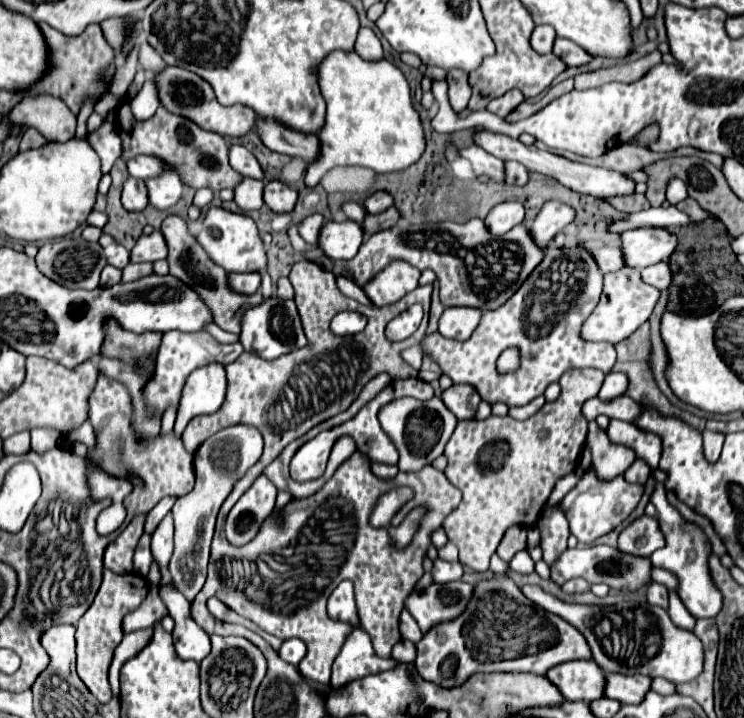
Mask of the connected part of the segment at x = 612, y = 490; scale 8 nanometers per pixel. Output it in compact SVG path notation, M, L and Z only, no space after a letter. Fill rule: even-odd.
M588 467L582 473L576 487L560 501L560 505L562 505L562 509L570 521L572 535L576 535L578 541L590 545L598 537L612 531L616 525L620 525L632 513L632 509L638 505L642 495L644 495L644 485L628 483L624 479L624 475L616 475L614 479L604 481L596 475L594 467Z

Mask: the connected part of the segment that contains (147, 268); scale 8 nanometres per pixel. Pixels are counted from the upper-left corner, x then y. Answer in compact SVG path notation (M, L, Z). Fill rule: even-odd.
M128 263L124 267L124 275L122 275L122 281L120 283L128 283L128 281L136 281L136 279L142 279L146 275L152 275L154 269L152 269L152 263Z

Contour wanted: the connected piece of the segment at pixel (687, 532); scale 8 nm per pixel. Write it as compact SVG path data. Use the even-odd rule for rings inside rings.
M662 485L656 487L656 491L652 493L652 503L658 509L658 521L660 521L660 529L666 537L666 545L662 549L656 549L652 553L652 565L654 567L662 567L668 569L672 573L678 575L680 579L680 587L678 587L678 597L682 599L682 603L686 605L686 609L698 619L698 617L716 617L724 605L724 597L722 591L718 589L718 585L712 579L710 567L708 567L708 557L712 555L712 545L708 541L708 537L704 535L702 527L698 527L692 521L686 521L676 507L672 507L666 499L666 491Z

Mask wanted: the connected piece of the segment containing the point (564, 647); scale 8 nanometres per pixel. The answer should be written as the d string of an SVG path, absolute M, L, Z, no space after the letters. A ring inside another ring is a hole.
M494 577L484 591L476 591L476 599L468 611L452 623L440 623L422 637L418 657L414 661L418 675L440 689L460 687L474 673L494 671L526 671L546 675L558 663L572 659L592 659L592 651L584 635L562 617L542 609L522 595L508 577Z

